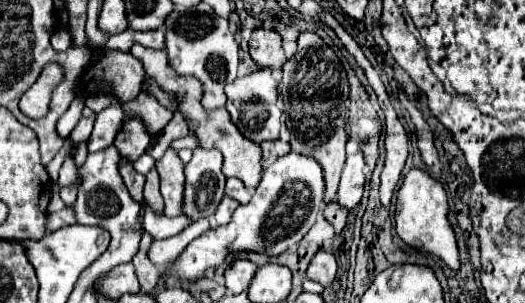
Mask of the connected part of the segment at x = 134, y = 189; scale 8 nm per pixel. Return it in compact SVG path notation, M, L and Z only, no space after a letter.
M121 160L121 164L119 164L119 172L121 172L121 176L123 176L123 182L125 182L125 186L127 186L127 190L129 190L129 194L131 194L131 198L135 200L135 202L143 202L143 186L145 186L145 176L143 174L139 174L139 172L135 172L133 170L133 166L131 164L127 164L125 160Z

